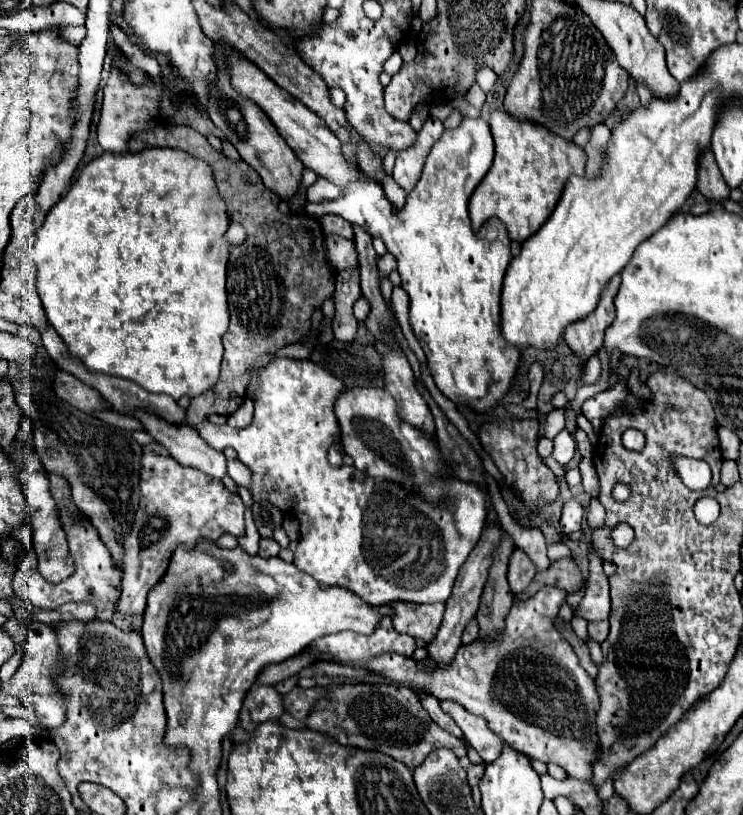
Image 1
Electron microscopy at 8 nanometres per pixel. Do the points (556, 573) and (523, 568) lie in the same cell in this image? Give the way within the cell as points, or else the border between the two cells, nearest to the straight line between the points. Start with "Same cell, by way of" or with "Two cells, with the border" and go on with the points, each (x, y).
Two cells, with the border (514, 595), (526, 590), (538, 573)

